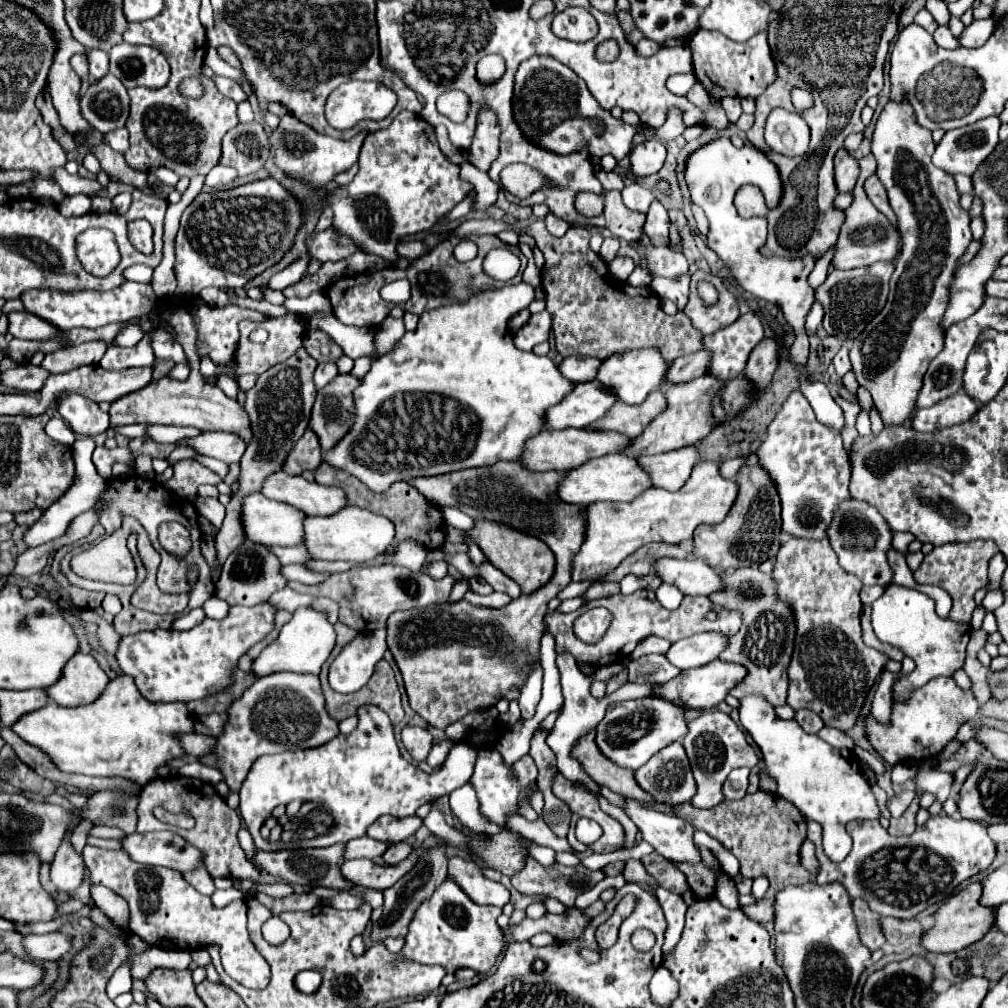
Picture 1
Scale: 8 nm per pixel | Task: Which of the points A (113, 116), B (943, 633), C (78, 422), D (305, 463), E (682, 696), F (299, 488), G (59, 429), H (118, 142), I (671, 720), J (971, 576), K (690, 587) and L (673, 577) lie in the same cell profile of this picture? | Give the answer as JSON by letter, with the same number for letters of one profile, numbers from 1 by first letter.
{"A":1,"B":2,"C":3,"D":4,"E":5,"F":6,"G":7,"H":8,"I":9,"J":10,"K":11,"L":11}

